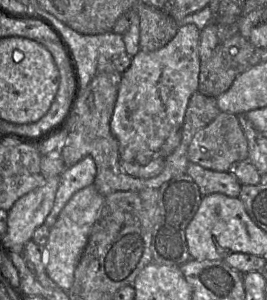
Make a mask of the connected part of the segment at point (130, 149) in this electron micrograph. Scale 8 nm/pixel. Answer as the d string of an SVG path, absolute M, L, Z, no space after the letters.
M194 24L179 27L176 36L163 48L156 51L140 50L132 57L129 68L120 75L117 100L110 121L110 128L119 144L121 161L134 162L143 152L158 154L167 138L181 132L189 99L198 91L201 60L199 58L200 31Z

